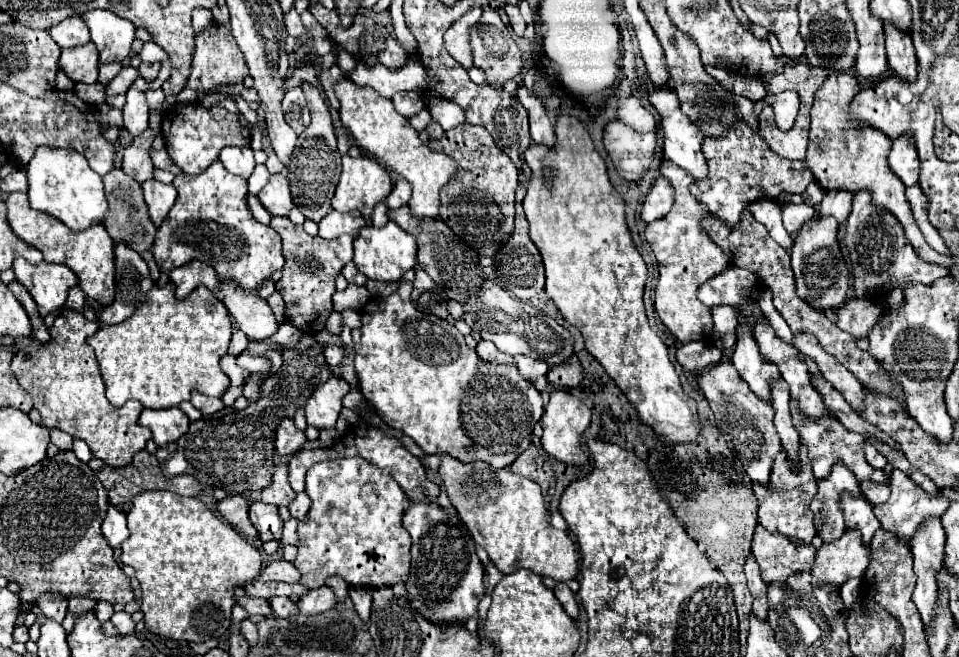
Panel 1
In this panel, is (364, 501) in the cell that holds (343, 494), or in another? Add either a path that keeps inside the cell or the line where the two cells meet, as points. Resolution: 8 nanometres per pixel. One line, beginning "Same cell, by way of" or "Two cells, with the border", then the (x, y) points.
Same cell, by way of (352, 499)

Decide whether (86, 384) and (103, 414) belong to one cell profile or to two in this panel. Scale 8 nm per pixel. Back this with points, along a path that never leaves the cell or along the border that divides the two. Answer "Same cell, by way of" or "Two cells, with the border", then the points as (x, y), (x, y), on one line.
Same cell, by way of (98, 399)

